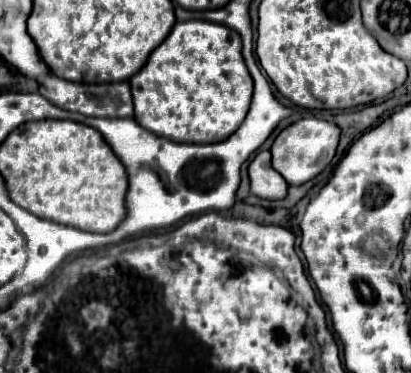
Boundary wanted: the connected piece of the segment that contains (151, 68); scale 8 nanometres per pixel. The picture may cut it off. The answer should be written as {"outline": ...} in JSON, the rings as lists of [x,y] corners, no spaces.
{"outline":[[[210,21],[176,23],[146,65],[130,79],[136,121],[172,141],[224,141],[240,127],[252,99],[252,77],[240,49],[240,35],[230,27]]]}

